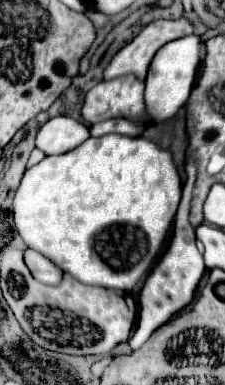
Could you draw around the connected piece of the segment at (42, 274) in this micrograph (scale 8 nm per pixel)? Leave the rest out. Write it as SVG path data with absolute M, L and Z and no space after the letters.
M26 249L24 253L24 261L28 265L28 269L32 271L32 275L46 283L46 285L58 285L62 281L62 269L58 265L54 265L48 257L44 257L42 253L34 251L34 249Z

